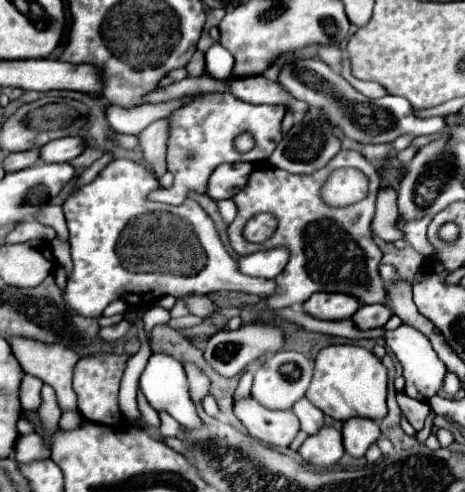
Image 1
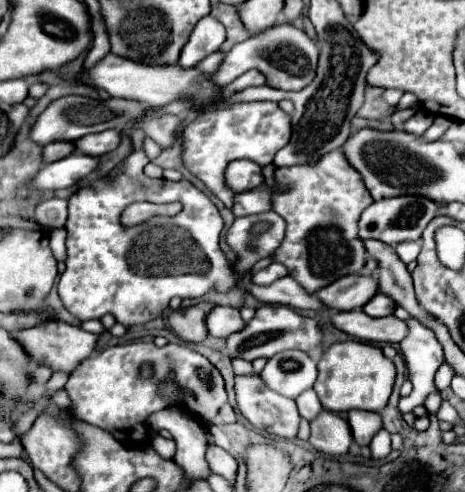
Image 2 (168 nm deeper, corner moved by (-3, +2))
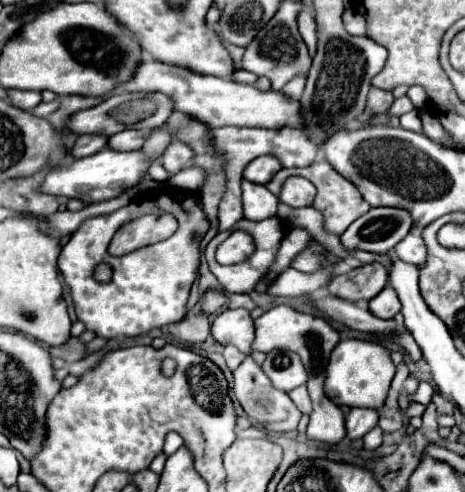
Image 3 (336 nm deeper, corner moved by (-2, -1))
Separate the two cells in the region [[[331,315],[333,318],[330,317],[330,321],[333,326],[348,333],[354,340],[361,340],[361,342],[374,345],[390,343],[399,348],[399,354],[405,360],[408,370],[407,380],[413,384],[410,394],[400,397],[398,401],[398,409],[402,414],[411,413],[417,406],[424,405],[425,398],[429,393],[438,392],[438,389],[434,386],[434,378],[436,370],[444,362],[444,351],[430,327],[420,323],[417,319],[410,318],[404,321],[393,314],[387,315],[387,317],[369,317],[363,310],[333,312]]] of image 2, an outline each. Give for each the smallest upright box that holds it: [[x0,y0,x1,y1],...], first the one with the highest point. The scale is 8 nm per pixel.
[[330,310,410,346],[397,318,444,414]]

